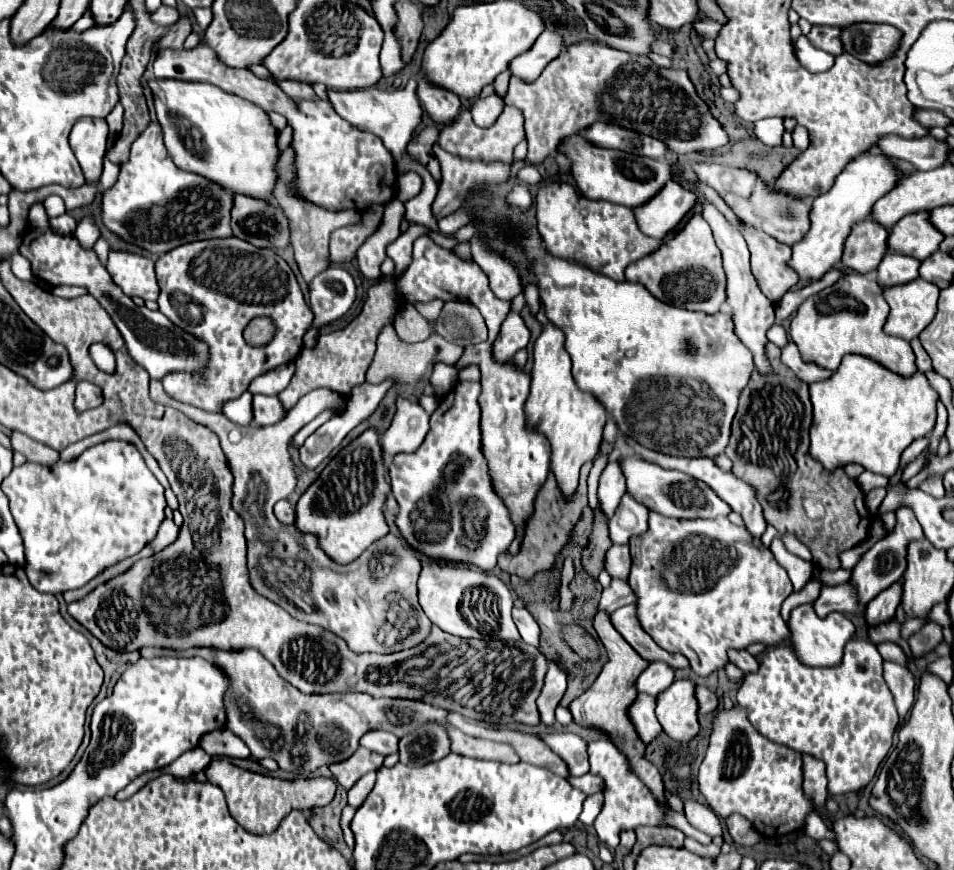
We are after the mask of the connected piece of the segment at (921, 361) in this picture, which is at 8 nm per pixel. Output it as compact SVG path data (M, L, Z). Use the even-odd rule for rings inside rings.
M915 338L915 340L911 342L911 348L913 348L915 356L917 356L917 368L919 368L919 372L927 372L927 370L931 370L931 358L929 358L929 354L923 350L919 338Z

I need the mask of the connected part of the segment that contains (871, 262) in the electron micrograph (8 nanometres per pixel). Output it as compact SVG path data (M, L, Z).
M863 220L851 228L845 240L841 264L859 274L869 274L883 258L885 242L887 230L873 220Z

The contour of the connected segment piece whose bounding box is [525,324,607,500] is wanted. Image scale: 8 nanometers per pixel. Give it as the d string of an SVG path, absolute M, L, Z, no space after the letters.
M547 324L533 346L531 392L525 402L527 428L541 432L551 444L551 472L555 474L559 492L571 500L577 490L579 468L599 456L607 414L603 406L575 386L571 378L571 358L565 350L565 336L553 324Z

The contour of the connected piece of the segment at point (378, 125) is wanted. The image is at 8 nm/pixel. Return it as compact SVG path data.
M411 80L401 92L393 90L377 90L377 88L365 88L365 90L351 90L351 92L329 92L329 100L333 102L335 112L345 118L349 124L363 128L383 140L383 146L391 152L393 160L399 162L405 154L407 144L413 138L415 128L421 122L421 102L417 98L417 84Z

